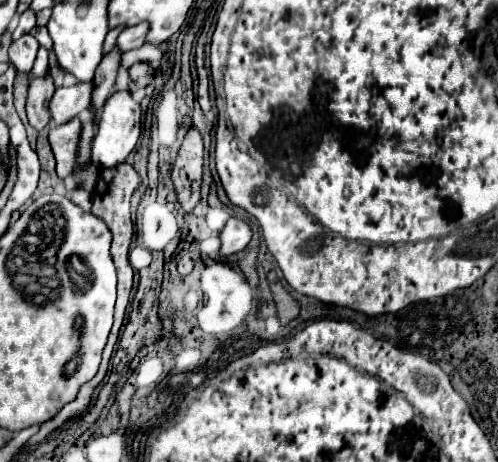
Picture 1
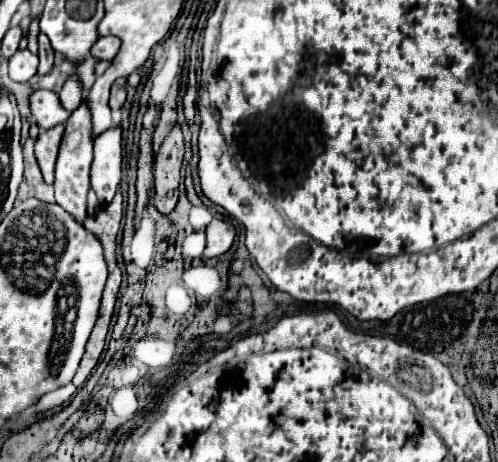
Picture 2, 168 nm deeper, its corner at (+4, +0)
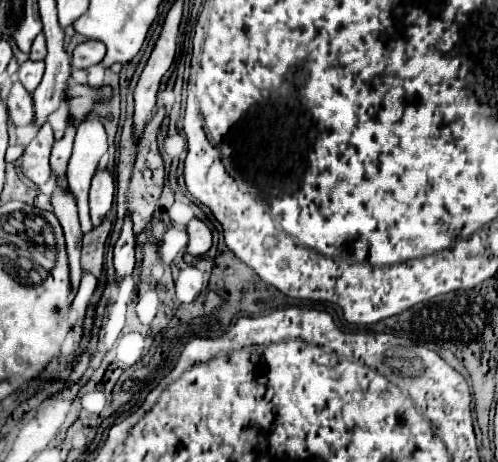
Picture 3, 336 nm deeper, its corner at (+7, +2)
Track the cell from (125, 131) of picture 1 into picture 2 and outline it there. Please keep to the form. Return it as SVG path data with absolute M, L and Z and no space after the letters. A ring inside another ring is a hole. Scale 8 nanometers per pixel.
M120 128L106 130L94 140L94 162L90 170L90 186L102 206L112 202L122 178L122 136Z

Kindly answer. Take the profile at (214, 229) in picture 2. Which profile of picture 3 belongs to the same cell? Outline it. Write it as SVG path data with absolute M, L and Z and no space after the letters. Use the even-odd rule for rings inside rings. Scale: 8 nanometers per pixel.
M193 218L187 224L187 234L189 234L187 252L193 254L193 256L207 254L209 248L213 246L213 232L211 232L211 228L203 220L199 220L199 218Z

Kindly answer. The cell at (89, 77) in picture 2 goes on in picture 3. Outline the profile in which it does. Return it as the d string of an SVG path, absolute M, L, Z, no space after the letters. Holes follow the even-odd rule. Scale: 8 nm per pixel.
M67 118L67 128L65 128L65 136L55 142L53 152L51 152L51 174L55 178L61 180L61 184L65 186L65 168L71 156L71 148L73 148L73 138L75 138L75 124L71 118Z

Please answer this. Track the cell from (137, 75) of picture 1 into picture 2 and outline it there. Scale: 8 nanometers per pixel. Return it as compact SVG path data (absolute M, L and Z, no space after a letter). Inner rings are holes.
M118 78L114 84L112 84L112 90L110 90L110 108L112 110L118 110L122 108L126 100L126 78Z

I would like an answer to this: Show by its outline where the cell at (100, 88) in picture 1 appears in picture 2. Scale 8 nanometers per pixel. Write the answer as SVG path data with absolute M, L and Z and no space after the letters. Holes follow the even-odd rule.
M82 102L70 118L66 120L66 130L60 144L60 154L56 160L56 180L54 180L54 198L56 204L62 206L68 214L76 218L76 222L84 224L86 220L86 194L90 190L90 164L92 164L92 124L90 112Z

